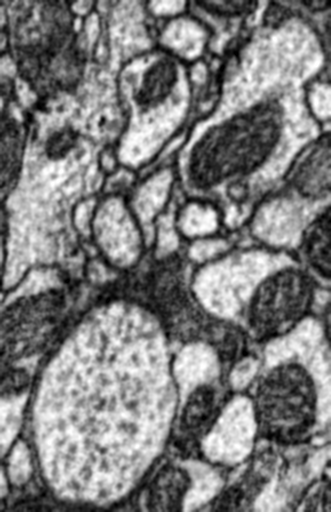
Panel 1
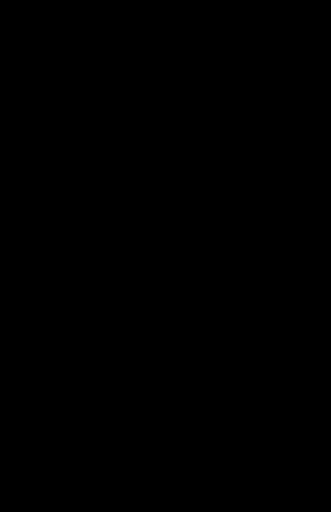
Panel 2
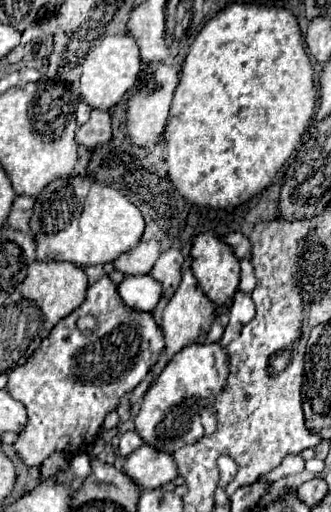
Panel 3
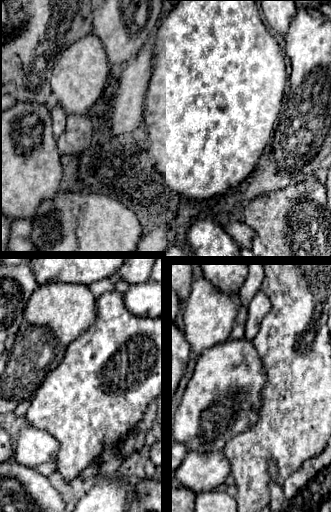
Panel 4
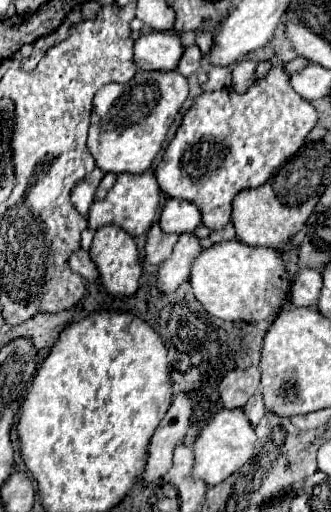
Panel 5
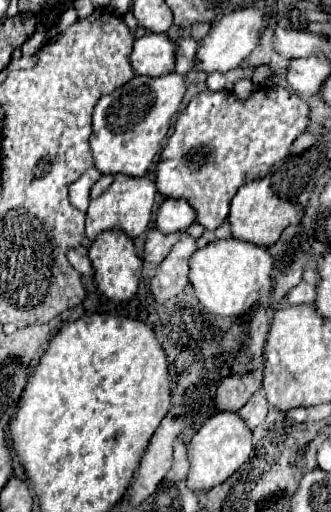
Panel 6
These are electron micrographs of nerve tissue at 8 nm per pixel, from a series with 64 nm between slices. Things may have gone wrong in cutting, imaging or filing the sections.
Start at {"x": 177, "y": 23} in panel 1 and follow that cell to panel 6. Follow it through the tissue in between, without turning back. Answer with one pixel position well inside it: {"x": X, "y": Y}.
{"x": 154, "y": 54}

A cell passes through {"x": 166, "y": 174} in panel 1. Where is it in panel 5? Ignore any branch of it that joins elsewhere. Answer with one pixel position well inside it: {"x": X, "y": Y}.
{"x": 132, "y": 204}

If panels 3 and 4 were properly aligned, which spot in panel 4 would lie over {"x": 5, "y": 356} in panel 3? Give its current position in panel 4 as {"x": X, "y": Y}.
{"x": 20, "y": 387}

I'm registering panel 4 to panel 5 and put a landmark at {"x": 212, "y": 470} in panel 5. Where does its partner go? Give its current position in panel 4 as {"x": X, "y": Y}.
{"x": 91, "y": 45}

